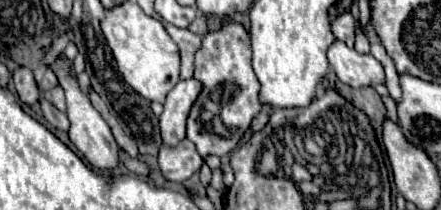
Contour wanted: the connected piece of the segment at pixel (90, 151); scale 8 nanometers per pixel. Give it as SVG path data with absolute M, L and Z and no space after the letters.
M59 59L57 61L59 65L59 71L57 71L57 77L59 77L59 83L61 87L65 89L65 97L67 97L67 117L71 121L71 129L69 129L69 139L73 141L73 145L83 153L83 157L99 171L111 171L119 165L119 145L117 141L113 139L113 133L109 131L109 125L103 121L103 117L95 111L95 107L91 105L89 97L81 93L79 85L75 79L69 77L67 73L67 65Z

